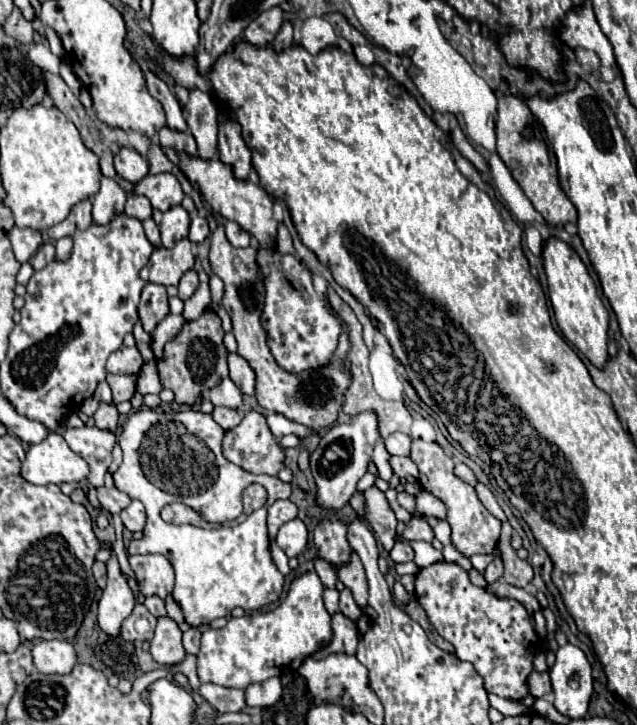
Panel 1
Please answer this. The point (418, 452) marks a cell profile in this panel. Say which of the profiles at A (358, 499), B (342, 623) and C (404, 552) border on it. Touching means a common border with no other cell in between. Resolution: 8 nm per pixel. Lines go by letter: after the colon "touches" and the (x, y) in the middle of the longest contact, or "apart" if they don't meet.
A: apart
B: apart
C: apart

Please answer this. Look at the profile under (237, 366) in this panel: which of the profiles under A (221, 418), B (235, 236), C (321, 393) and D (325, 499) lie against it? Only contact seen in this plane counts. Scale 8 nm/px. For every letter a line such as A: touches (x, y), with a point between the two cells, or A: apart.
A: apart
B: apart
C: touches (252, 369)
D: apart

